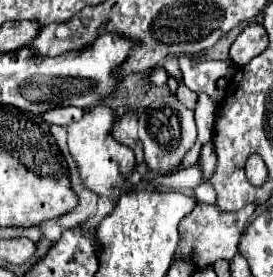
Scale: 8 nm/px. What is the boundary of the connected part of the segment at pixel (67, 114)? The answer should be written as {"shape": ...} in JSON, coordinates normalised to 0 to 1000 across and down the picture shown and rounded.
{"shape":[[[249,383],[249,390],[198,390],[168,412],[154,412],[154,426],[176,440],[176,448],[212,448],[212,455],[249,455],[264,448],[271,433],[293,433],[308,419],[308,397],[293,390],[271,390],[271,383]]]}

